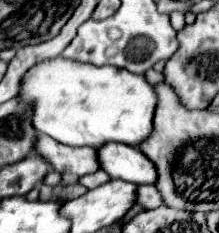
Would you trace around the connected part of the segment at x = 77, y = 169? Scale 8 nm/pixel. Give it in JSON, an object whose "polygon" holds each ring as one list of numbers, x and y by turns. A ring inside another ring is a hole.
{"polygon":[[38,134,36,152,42,154,52,164,52,168,62,174,66,172,72,176,84,176,100,170,98,152,96,148,90,148,90,146,74,148,74,146,60,144,54,138,48,138,46,134]]}

